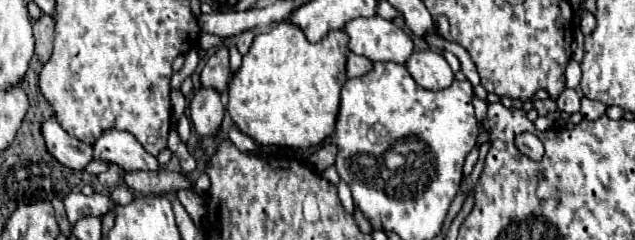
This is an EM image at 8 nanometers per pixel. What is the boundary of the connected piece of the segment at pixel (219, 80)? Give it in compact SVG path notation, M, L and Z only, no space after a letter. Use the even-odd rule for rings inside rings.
M222 45L214 51L212 57L208 57L208 61L200 73L200 85L202 87L216 87L216 91L220 91L220 95L224 95L228 79L230 79L228 49Z

